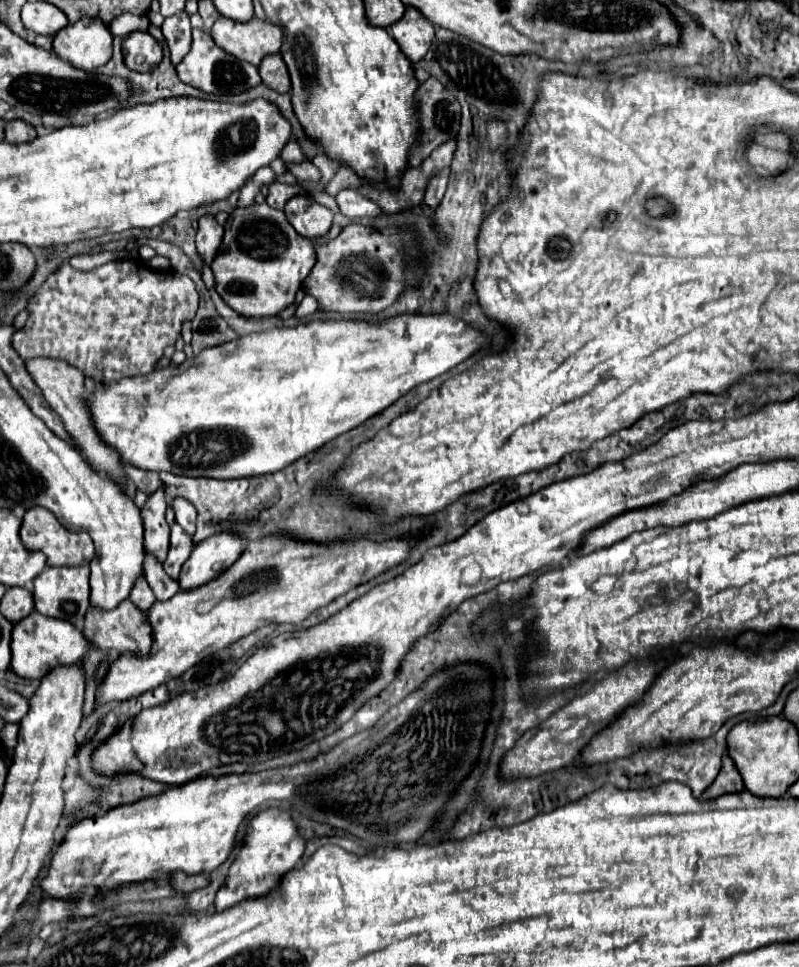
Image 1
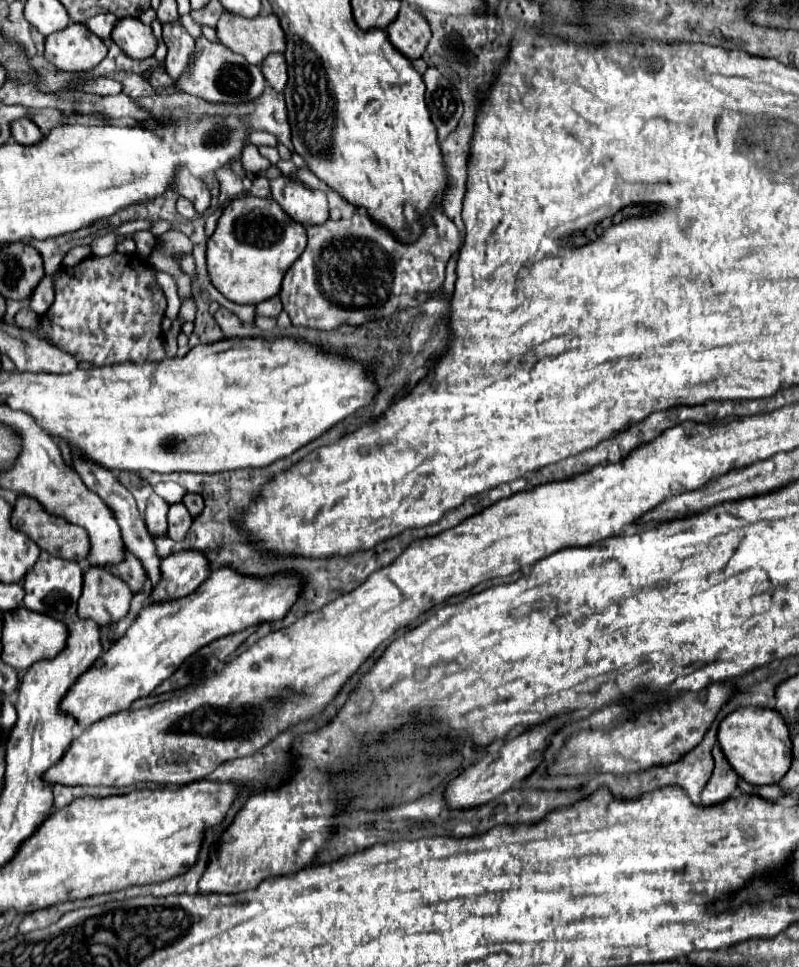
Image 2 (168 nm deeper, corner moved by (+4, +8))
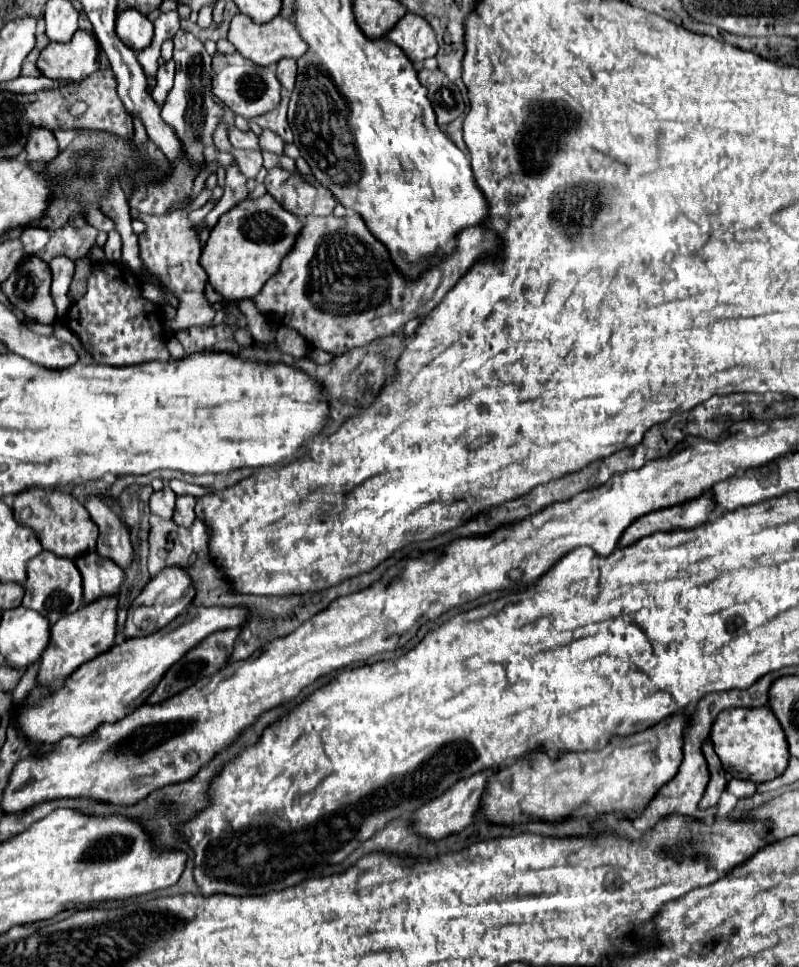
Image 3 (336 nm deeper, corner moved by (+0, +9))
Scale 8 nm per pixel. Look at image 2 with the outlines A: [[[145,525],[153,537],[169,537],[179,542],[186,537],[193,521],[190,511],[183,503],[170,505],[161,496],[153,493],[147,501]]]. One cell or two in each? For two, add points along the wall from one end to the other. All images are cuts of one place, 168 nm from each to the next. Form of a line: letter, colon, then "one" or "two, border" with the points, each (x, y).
A: two, border (171, 505), (166, 514), (166, 535)

